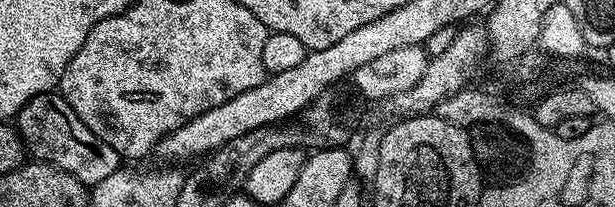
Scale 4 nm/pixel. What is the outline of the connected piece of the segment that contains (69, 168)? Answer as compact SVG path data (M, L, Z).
M57 91L45 92L29 100L17 114L16 127L18 135L24 141L25 151L29 155L31 152L31 157L37 158L39 161L46 161L47 164L52 164L60 170L74 175L85 186L104 182L104 178L108 178L108 174L119 171L120 157L118 152L112 150L112 146L108 146L108 142L96 138L96 134L92 134L92 130L88 130L88 126L84 126L84 122L80 122L80 118L76 118L76 110L72 110L72 106L68 106L66 99Z

